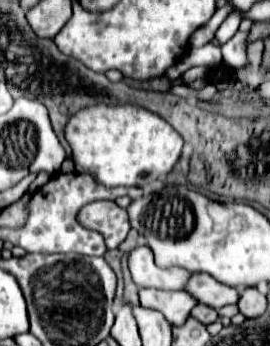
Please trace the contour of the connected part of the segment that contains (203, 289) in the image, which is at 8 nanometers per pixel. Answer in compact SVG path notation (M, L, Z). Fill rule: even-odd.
M204 272L192 274L192 278L188 280L188 286L184 286L184 288L188 294L192 294L192 298L196 298L196 302L212 306L214 310L220 310L226 304L238 302L238 290L236 288L220 284Z

